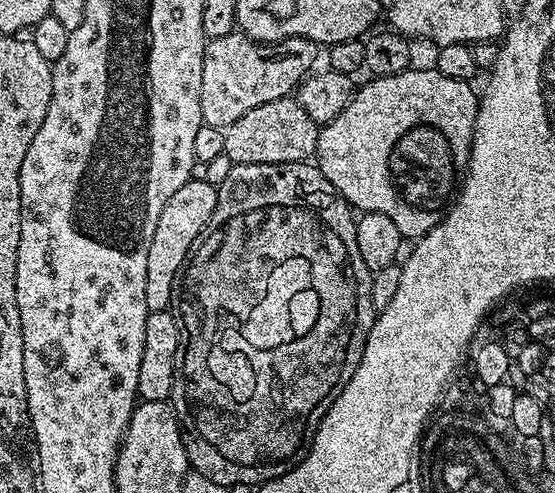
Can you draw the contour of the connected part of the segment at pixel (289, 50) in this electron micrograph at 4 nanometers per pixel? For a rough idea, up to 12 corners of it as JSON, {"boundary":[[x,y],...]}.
{"boundary":[[307,38],[207,41],[205,125],[293,95],[315,69]]}

